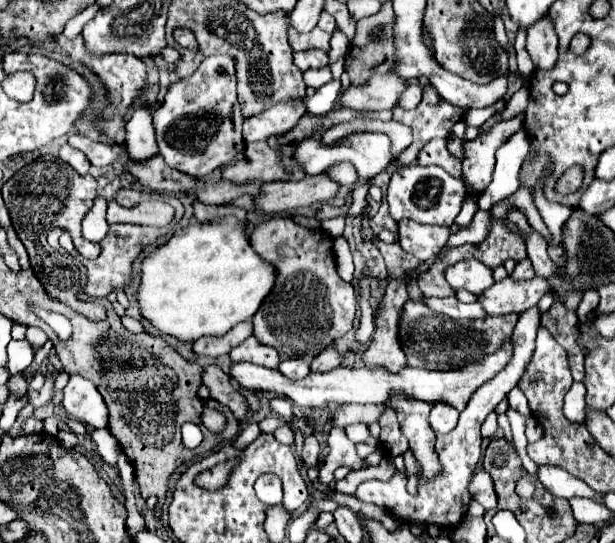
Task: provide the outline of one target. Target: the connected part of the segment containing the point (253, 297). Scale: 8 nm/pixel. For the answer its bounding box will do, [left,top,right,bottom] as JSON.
[135,218,275,342]

